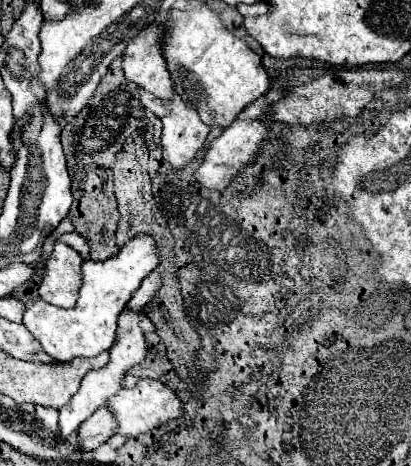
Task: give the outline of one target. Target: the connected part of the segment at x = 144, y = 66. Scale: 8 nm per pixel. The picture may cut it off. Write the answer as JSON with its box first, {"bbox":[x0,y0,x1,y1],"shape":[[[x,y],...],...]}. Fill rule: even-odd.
{"bbox":[122,24,174,100],"shape":[[[158,24],[142,28],[142,32],[138,32],[138,36],[130,40],[130,44],[126,44],[122,70],[126,78],[136,86],[144,88],[156,98],[168,100],[174,94],[174,86],[160,50],[160,36],[162,28]]]}

